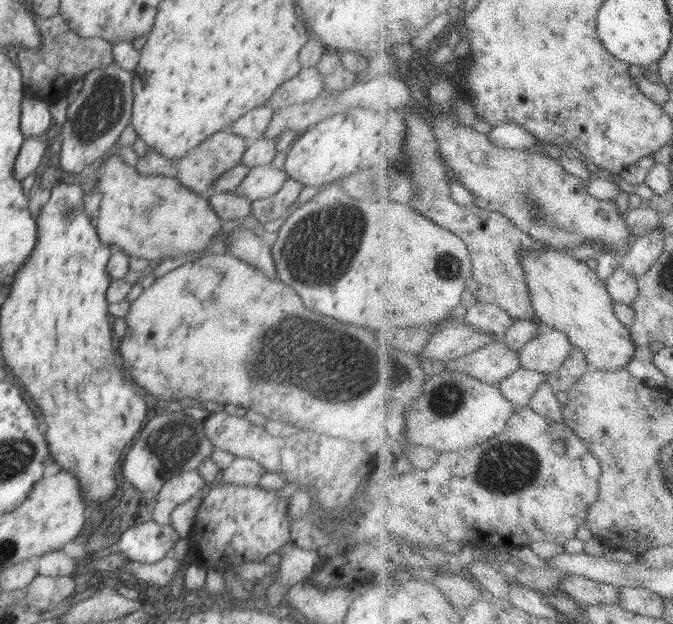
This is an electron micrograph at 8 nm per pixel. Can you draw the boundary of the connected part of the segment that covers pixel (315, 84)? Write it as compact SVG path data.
M316 66L306 68L306 70L300 70L300 74L296 74L292 80L285 82L280 88L276 89L269 100L269 106L272 109L278 109L293 105L294 101L289 103L289 98L298 103L305 103L322 96L320 90L322 90L322 78L318 74Z

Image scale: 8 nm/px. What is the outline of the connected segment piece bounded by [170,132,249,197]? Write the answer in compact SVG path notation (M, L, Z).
M216 132L210 138L206 138L202 144L198 144L190 152L187 152L181 159L170 159L170 162L174 162L174 168L176 168L176 176L171 177L179 180L182 186L189 188L192 192L208 197L214 193L213 182L221 174L240 164L248 145L249 141L243 136L242 138L236 136L236 132L234 134Z

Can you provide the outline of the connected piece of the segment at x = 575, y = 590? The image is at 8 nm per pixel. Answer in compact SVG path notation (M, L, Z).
M569 575L559 586L559 591L572 595L582 605L619 604L621 588L592 580L584 575Z

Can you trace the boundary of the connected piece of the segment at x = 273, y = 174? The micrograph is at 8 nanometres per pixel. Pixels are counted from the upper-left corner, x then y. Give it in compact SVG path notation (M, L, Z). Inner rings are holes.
M271 165L254 167L248 171L235 193L252 202L269 199L282 188L286 180L288 180L287 174Z

